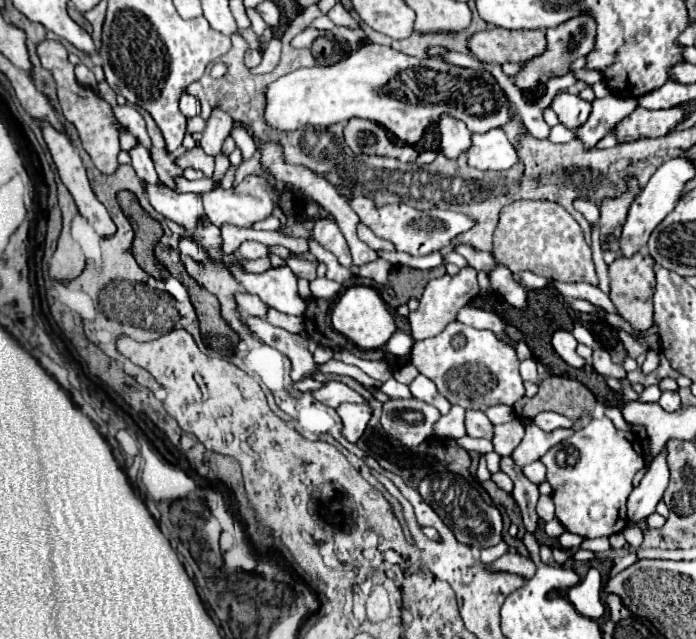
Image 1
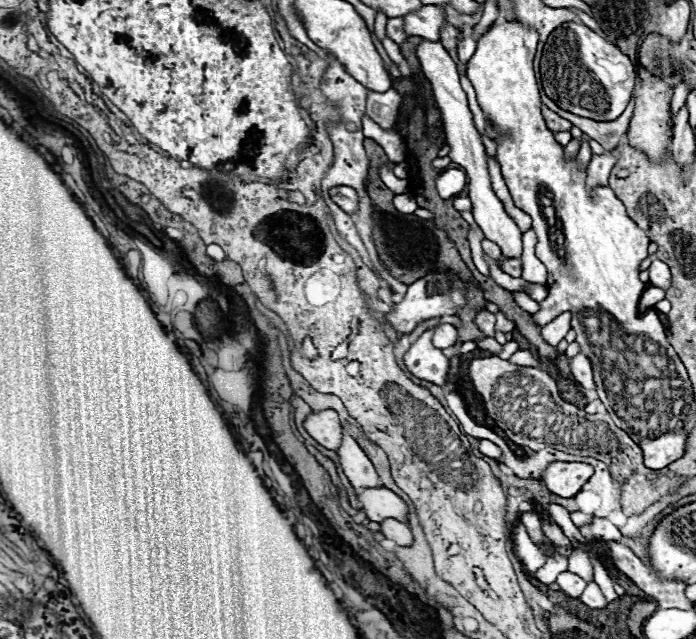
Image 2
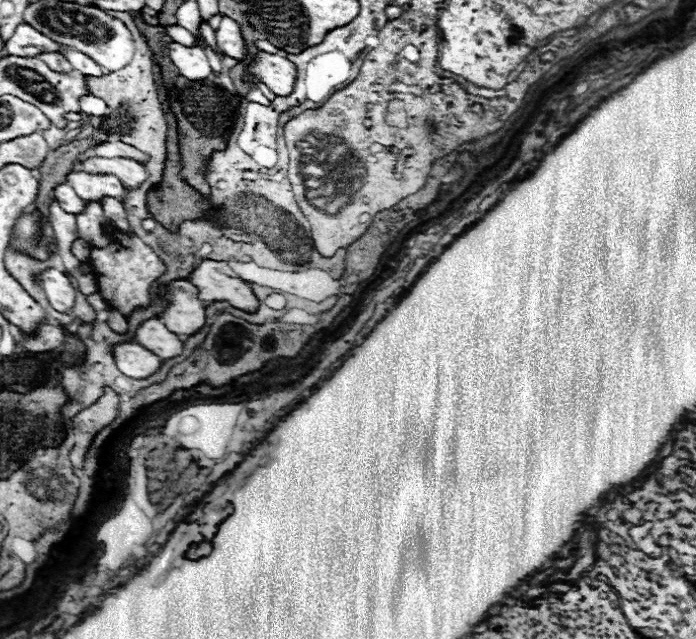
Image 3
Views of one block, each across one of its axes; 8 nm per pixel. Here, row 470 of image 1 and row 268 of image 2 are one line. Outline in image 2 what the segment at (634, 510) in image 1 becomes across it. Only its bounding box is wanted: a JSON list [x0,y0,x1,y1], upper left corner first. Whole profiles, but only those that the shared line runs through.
[648,260,670,290]

